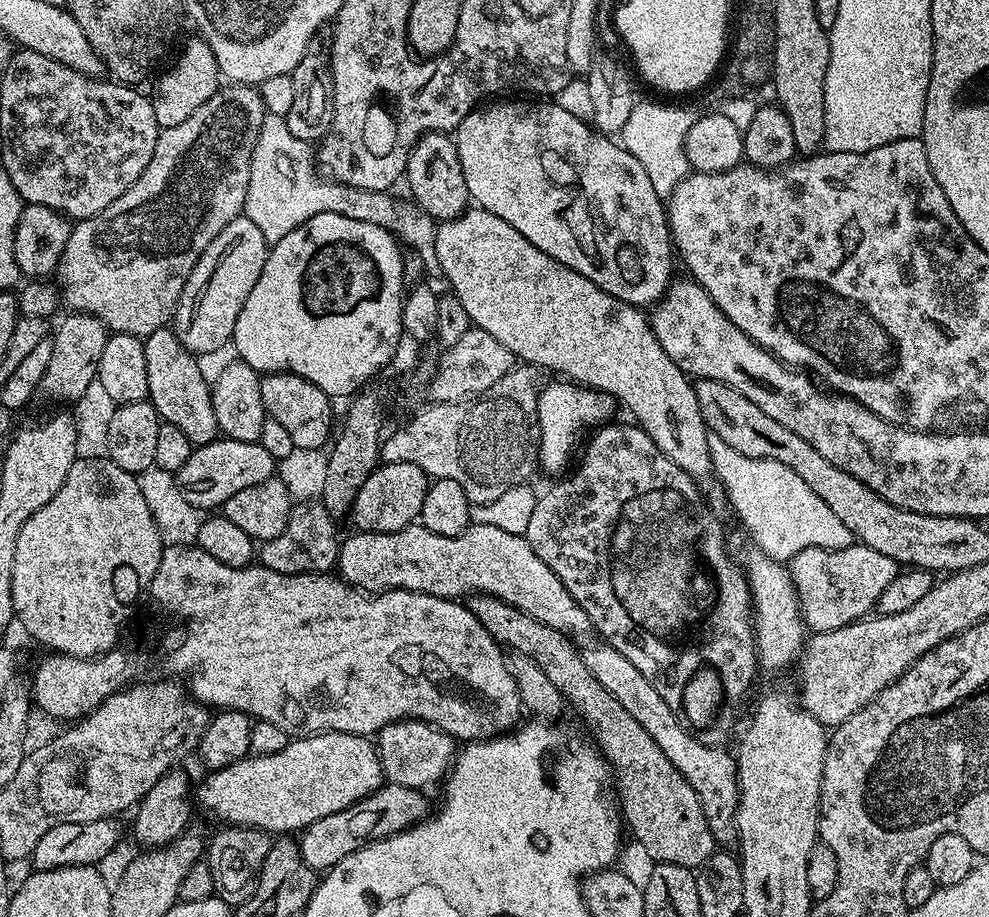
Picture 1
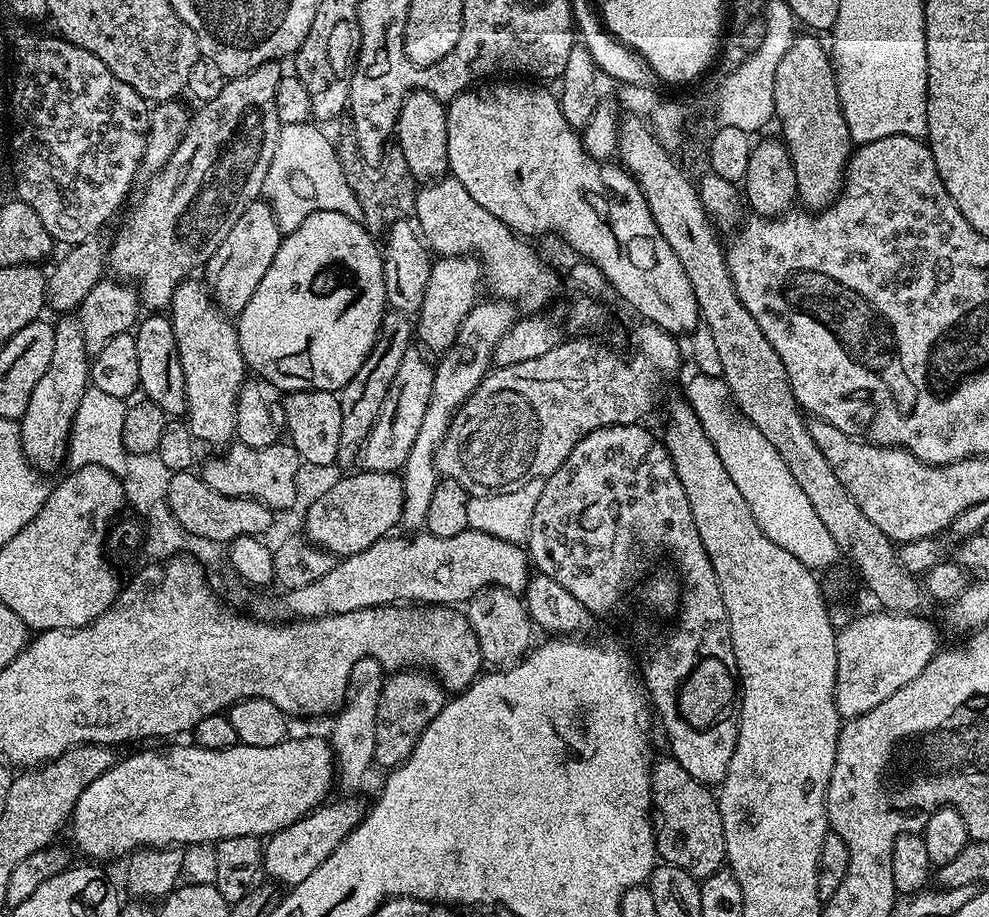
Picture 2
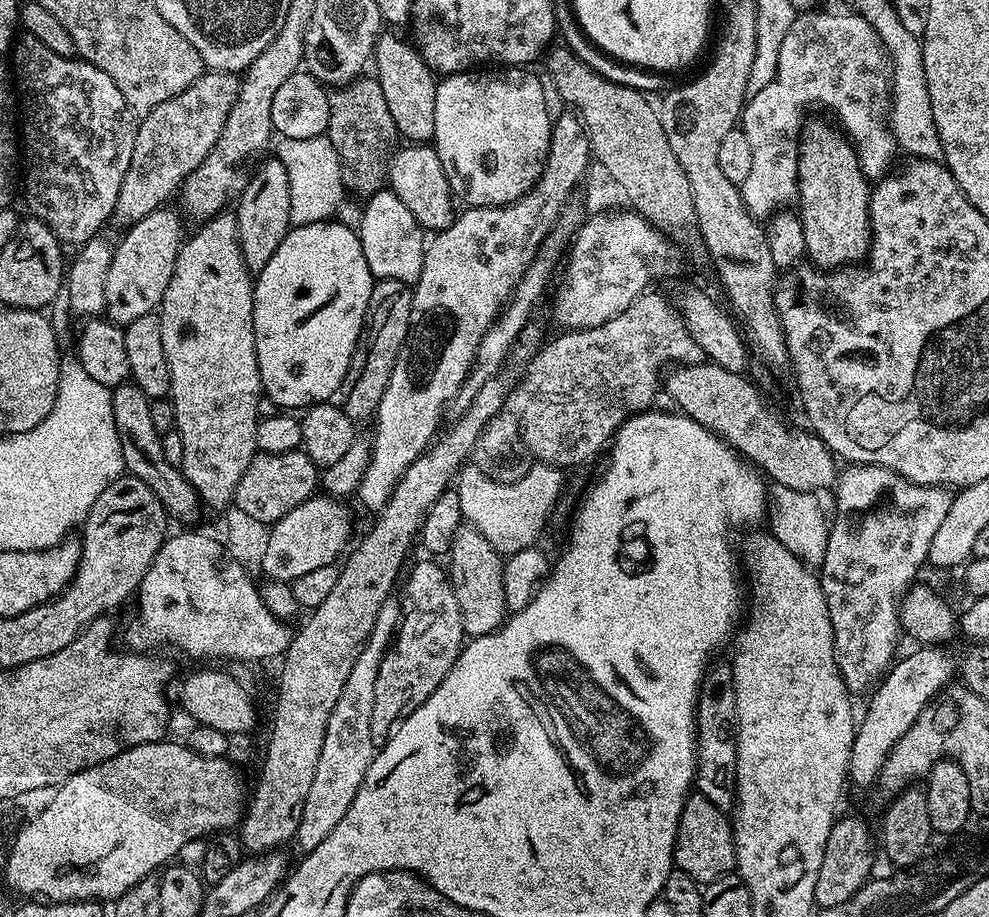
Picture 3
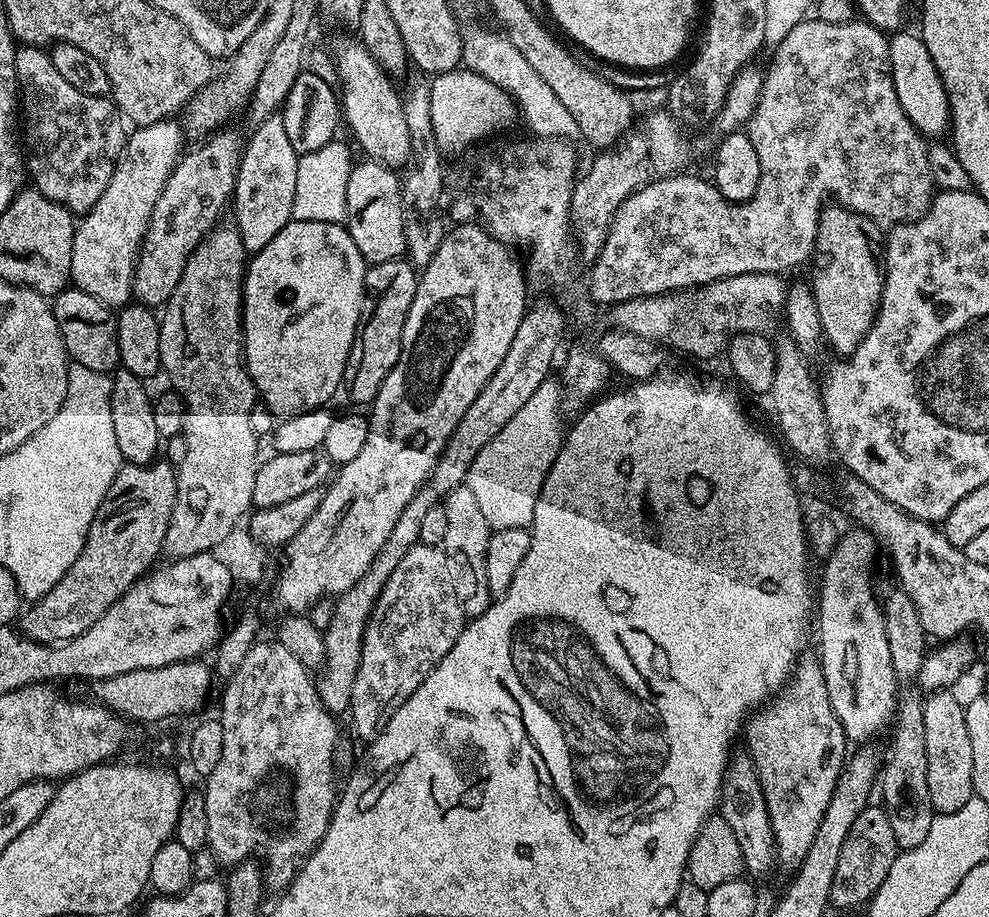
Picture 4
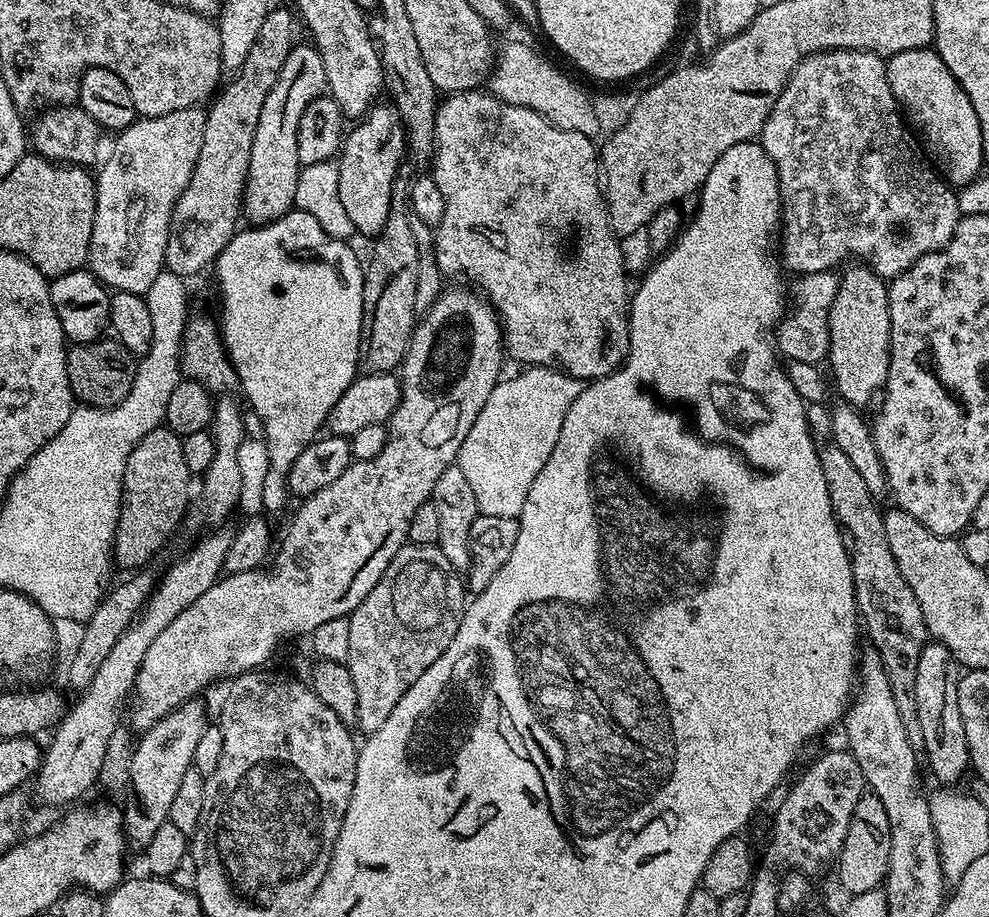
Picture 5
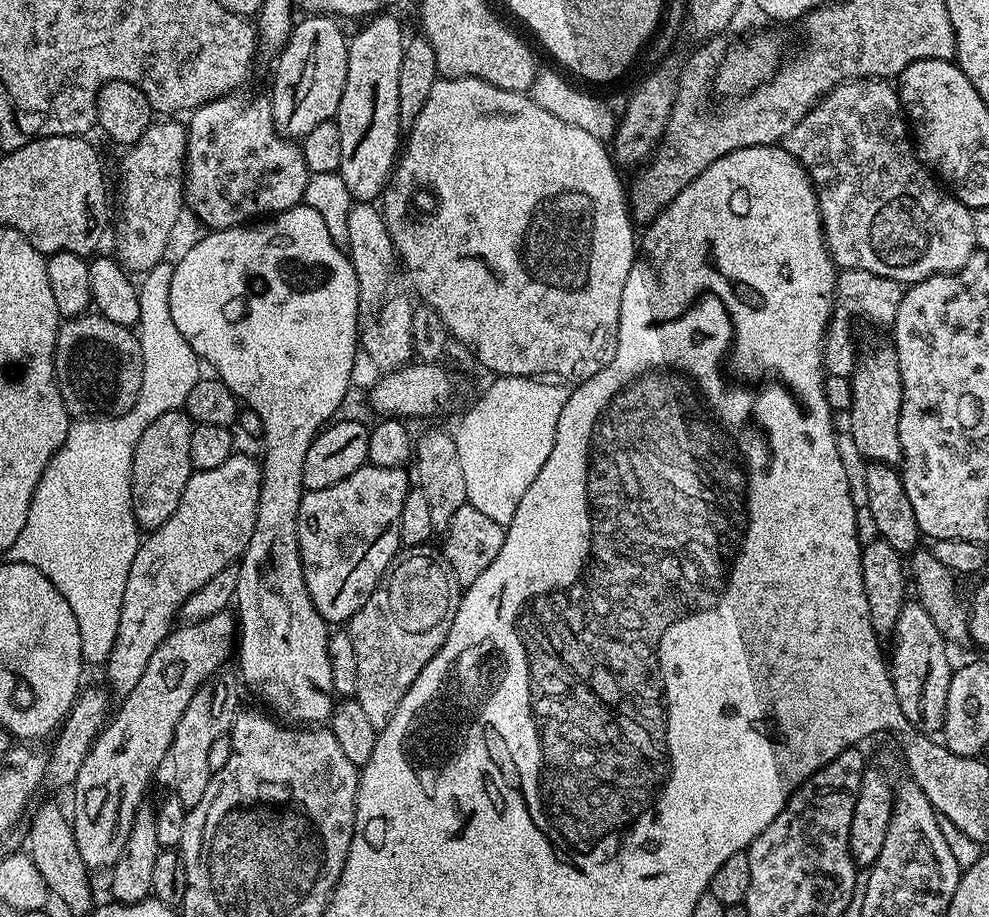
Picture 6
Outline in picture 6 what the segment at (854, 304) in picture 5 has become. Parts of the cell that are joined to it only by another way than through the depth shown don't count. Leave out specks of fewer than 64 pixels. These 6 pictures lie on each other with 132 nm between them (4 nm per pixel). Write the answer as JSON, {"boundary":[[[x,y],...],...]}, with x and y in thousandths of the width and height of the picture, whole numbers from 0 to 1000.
{"boundary":[[[901,374],[892,375],[890,377],[884,377],[876,387],[874,385],[867,394],[866,400],[861,403],[859,411],[861,415],[861,443],[856,450],[855,457],[857,457],[857,471],[861,474],[861,484],[866,487],[866,493],[870,497],[875,497],[875,503],[885,504],[888,506],[909,507],[912,502],[912,482],[908,478],[908,456],[910,455],[910,448],[912,447],[912,408],[910,407],[910,400],[908,399],[908,390],[906,389],[906,381]]]}

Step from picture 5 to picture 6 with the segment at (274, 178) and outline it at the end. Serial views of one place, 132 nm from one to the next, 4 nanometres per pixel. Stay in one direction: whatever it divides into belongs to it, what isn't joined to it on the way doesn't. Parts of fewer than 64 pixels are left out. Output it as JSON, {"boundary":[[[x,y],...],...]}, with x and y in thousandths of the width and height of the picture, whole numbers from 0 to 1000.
{"boundary":[[[315,15],[296,29],[293,41],[282,53],[283,67],[279,70],[279,84],[275,87],[275,123],[277,137],[283,147],[302,154],[320,135],[339,128],[346,98],[350,94],[352,75],[352,44],[350,35],[331,15]]]}

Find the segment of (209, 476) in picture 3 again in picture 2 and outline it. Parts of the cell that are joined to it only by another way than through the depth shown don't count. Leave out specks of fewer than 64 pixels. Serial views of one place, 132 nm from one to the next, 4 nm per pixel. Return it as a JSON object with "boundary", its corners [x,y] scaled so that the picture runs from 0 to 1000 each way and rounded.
{"boundary":[[[185,305],[176,316],[172,333],[176,369],[184,395],[184,406],[188,412],[188,457],[191,469],[203,485],[226,486],[239,473],[239,435],[244,421],[249,417],[249,398],[238,352],[214,326],[213,317],[199,305]]]}

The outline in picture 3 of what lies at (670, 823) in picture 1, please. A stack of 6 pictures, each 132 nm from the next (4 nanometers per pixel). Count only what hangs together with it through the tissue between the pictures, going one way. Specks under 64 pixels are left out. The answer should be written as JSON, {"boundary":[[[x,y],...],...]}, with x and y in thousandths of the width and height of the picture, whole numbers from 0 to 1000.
{"boundary":[[[707,866],[695,869],[684,906],[684,926],[679,932],[683,945],[702,957],[709,966],[716,965],[727,955],[737,954],[744,944],[744,924],[740,917],[740,896],[737,887],[732,885],[718,870]]]}

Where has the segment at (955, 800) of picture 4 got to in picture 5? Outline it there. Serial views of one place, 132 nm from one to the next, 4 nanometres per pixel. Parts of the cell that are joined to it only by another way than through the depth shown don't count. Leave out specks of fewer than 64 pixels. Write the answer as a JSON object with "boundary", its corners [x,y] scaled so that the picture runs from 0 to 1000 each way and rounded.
{"boundary":[[[939,700],[934,703],[932,713],[928,718],[928,739],[924,744],[924,761],[926,762],[926,769],[928,770],[928,792],[932,792],[932,809],[934,815],[932,817],[933,823],[938,823],[938,838],[942,841],[942,846],[947,851],[947,856],[950,857],[967,857],[967,854],[975,846],[975,841],[980,841],[981,834],[979,831],[979,810],[977,809],[977,796],[973,792],[973,779],[969,779],[969,752],[967,751],[967,745],[970,744],[972,734],[969,732],[969,725],[967,720],[963,715],[963,710],[957,704],[947,702],[945,700]]]}

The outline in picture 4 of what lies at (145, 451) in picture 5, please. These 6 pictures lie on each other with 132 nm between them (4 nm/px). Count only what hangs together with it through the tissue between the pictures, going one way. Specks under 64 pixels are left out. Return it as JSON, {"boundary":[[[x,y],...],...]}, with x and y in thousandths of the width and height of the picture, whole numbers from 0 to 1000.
{"boundary":[[[162,499],[148,507],[122,505],[121,515],[111,530],[108,543],[103,547],[99,561],[95,561],[83,604],[79,604],[79,609],[75,609],[75,617],[63,626],[63,635],[59,635],[59,639],[55,639],[55,643],[48,646],[41,654],[35,655],[28,668],[23,668],[24,677],[22,672],[19,688],[39,702],[58,703],[91,687],[91,683],[95,683],[95,678],[99,678],[99,674],[103,674],[103,670],[107,670],[107,665],[122,654],[138,638],[138,634],[159,614],[158,605],[163,605],[168,578],[172,574],[172,561],[176,561],[177,551],[178,510],[169,501]]]}

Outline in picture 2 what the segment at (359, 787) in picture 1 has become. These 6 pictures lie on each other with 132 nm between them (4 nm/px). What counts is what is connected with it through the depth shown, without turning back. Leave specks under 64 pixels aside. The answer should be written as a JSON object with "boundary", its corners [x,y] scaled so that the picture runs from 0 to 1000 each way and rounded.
{"boundary":[[[307,803],[304,807],[292,805],[281,814],[249,814],[240,810],[238,816],[229,818],[208,818],[182,811],[179,816],[170,816],[167,820],[140,820],[135,824],[118,828],[107,844],[95,848],[91,857],[83,864],[79,875],[73,884],[71,904],[73,903],[73,916],[77,919],[79,928],[93,940],[105,940],[101,938],[117,938],[128,935],[130,930],[140,925],[168,925],[171,923],[189,923],[191,920],[213,920],[220,916],[237,914],[238,912],[257,912],[270,914],[279,907],[284,907],[289,901],[301,896],[306,890],[311,889],[316,881],[323,881],[325,877],[333,871],[332,863],[338,859],[338,847],[340,846],[340,831],[336,823],[336,814],[331,806],[324,803]]]}

